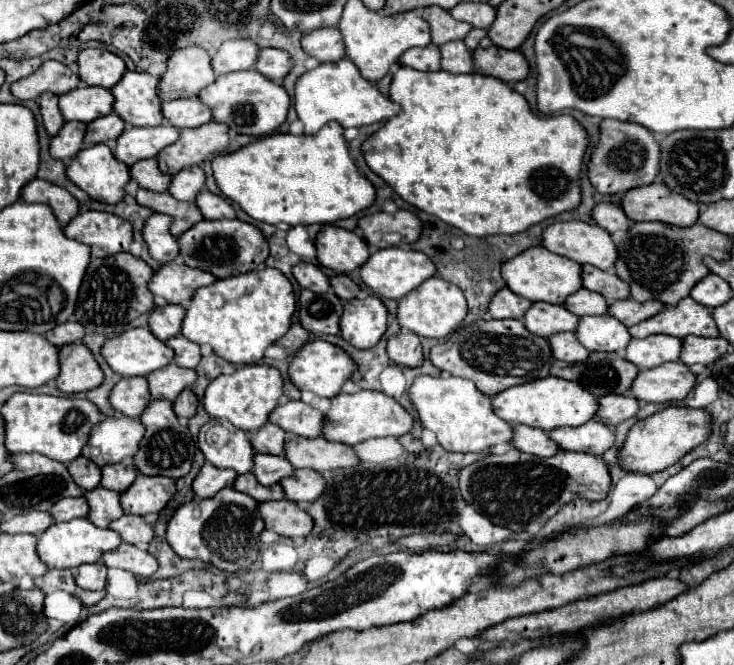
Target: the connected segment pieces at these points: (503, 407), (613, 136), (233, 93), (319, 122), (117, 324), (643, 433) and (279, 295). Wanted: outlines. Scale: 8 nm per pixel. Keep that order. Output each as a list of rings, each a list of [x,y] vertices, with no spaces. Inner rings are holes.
[[[548,376],[548,378],[540,378],[536,382],[512,386],[508,390],[496,394],[492,398],[492,408],[494,408],[494,414],[508,424],[526,424],[526,426],[550,432],[554,428],[562,428],[562,426],[572,428],[572,426],[580,426],[588,420],[596,420],[598,402],[578,382]]]
[[[602,120],[600,124],[600,140],[592,150],[590,162],[586,166],[586,174],[590,184],[606,196],[624,194],[626,190],[652,184],[658,174],[660,146],[654,140],[652,132],[630,122],[620,120]]]
[[[256,70],[218,76],[210,86],[200,90],[198,100],[212,110],[214,122],[222,122],[238,134],[248,134],[256,138],[276,130],[286,120],[288,106],[290,106],[290,96],[286,94],[286,90],[280,84],[264,78]]]
[[[348,58],[334,64],[320,64],[318,68],[304,72],[294,84],[294,108],[298,120],[304,124],[304,134],[316,134],[326,122],[338,122],[342,128],[352,128],[374,124],[400,112],[400,106],[382,96],[372,82],[364,80]]]
[[[126,252],[108,258],[94,258],[82,278],[74,310],[76,320],[86,328],[86,332],[96,332],[104,336],[116,336],[124,332],[134,318],[152,312],[154,308],[154,296],[148,290],[152,274],[152,268],[144,260]]]
[[[664,408],[644,420],[638,420],[630,430],[628,436],[618,450],[618,464],[628,472],[642,472],[654,474],[660,472],[674,462],[678,462],[684,454],[704,442],[710,434],[710,416],[704,410],[688,410],[688,408]]]
[[[252,270],[196,290],[182,320],[182,336],[200,346],[212,346],[212,352],[226,362],[256,364],[262,360],[264,350],[288,332],[294,310],[292,284],[280,270]]]

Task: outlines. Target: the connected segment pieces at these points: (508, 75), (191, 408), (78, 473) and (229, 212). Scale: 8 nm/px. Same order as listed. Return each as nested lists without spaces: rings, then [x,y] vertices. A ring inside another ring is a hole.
[[[490,46],[486,50],[476,48],[472,52],[474,72],[498,78],[506,84],[520,82],[528,76],[528,62],[520,50],[504,50]]]
[[[186,388],[174,400],[174,414],[178,418],[192,418],[196,414],[196,406],[198,406],[198,398],[192,394],[192,390]]]
[[[78,456],[76,460],[72,460],[70,464],[70,476],[74,478],[74,482],[82,488],[82,490],[92,490],[100,484],[100,478],[102,478],[102,472],[98,466],[94,466],[94,462],[90,462],[88,458],[84,456]]]
[[[202,190],[196,196],[196,206],[202,212],[206,220],[222,220],[222,218],[236,218],[236,212],[232,204],[218,194],[212,194],[208,190]]]

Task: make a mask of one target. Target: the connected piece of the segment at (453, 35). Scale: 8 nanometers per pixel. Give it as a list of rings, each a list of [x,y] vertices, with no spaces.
[[[428,6],[420,10],[420,16],[430,24],[432,30],[432,44],[442,46],[450,40],[464,40],[466,34],[472,30],[470,24],[466,22],[458,22],[450,16],[450,12],[446,12],[440,6]]]

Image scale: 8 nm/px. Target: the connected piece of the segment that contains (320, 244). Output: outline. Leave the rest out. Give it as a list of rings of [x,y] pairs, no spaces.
[[[322,226],[314,246],[318,264],[338,274],[350,274],[370,256],[368,244],[358,234],[338,226]]]

